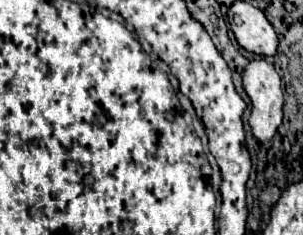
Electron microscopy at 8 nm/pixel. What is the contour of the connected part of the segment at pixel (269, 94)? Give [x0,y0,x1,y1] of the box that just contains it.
[241,59,284,141]

